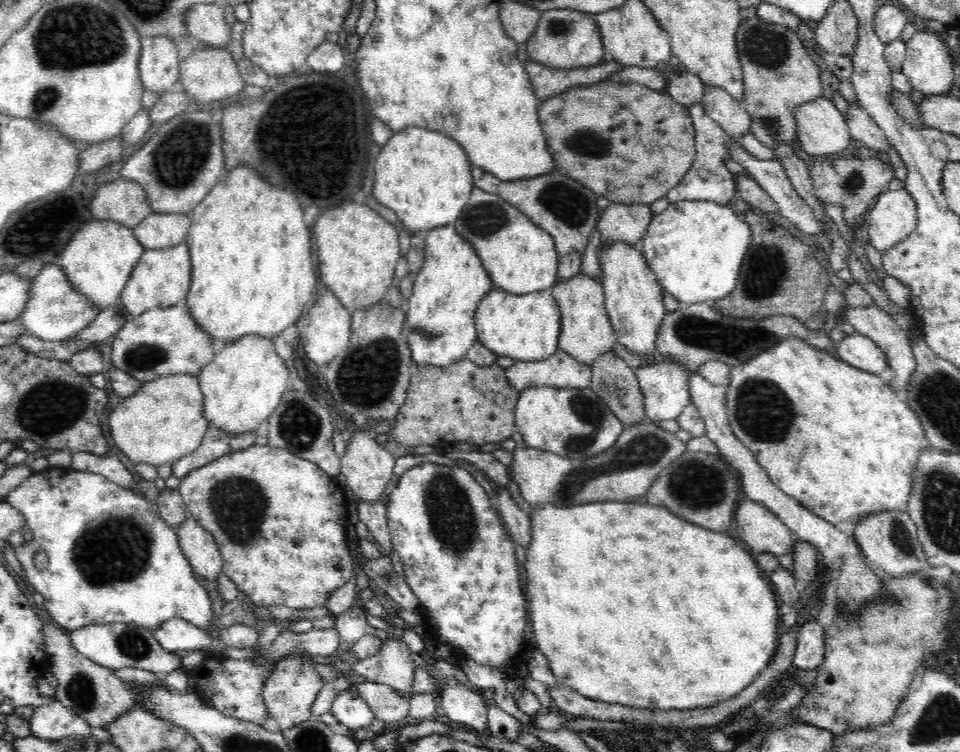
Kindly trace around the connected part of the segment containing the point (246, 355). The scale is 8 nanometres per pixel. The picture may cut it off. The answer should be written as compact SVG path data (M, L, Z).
M253 334L226 343L197 377L204 396L204 418L211 428L230 434L246 434L256 430L270 418L280 404L280 398L290 390L288 363L278 357L271 338Z

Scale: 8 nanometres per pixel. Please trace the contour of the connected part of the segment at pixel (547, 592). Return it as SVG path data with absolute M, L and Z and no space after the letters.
M602 501L578 504L570 508L544 504L542 508L533 511L530 521L532 521L530 524L532 544L528 544L526 548L528 593L525 600L527 600L527 614L530 613L530 621L534 629L531 644L546 656L550 669L560 684L574 689L590 700L600 700L610 704L648 708L648 710L656 710L656 708L692 710L692 708L708 708L708 706L716 706L718 702L732 700L748 684L752 684L772 662L781 631L781 618L778 614L780 601L775 590L760 573L754 558L730 536L694 526L690 521L686 522L674 516L668 508L662 506L658 508L650 503L623 504L620 501Z

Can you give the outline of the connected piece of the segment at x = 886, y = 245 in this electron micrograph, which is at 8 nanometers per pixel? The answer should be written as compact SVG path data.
M904 188L888 190L878 196L865 220L870 243L884 255L914 232L918 222L917 204Z

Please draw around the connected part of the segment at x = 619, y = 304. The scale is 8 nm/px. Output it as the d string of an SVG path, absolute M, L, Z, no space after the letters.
M619 243L608 249L598 250L600 267L604 273L605 307L617 342L628 352L642 358L656 354L656 332L667 313L662 303L661 284L649 269L643 253L636 246Z

